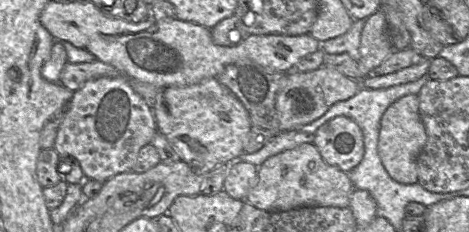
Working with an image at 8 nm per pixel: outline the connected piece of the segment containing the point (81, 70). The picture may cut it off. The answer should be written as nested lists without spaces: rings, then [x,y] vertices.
[[[99,60],[85,63],[67,62],[60,74],[59,82],[70,91],[75,92],[89,80],[121,76],[125,75],[113,66]]]

